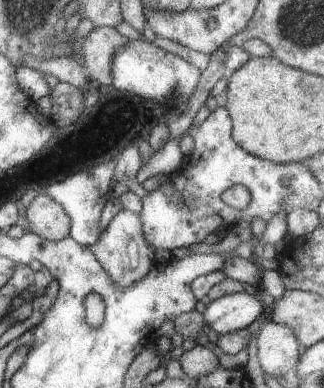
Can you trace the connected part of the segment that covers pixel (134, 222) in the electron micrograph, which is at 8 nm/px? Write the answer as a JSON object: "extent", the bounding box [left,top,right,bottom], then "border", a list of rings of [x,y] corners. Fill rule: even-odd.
{"extent":[91,209,156,287],"border":[[[122,209],[106,225],[105,231],[101,232],[100,238],[91,249],[119,287],[131,287],[154,268],[156,249],[145,238],[144,222],[140,212],[126,212],[126,209]]]}

